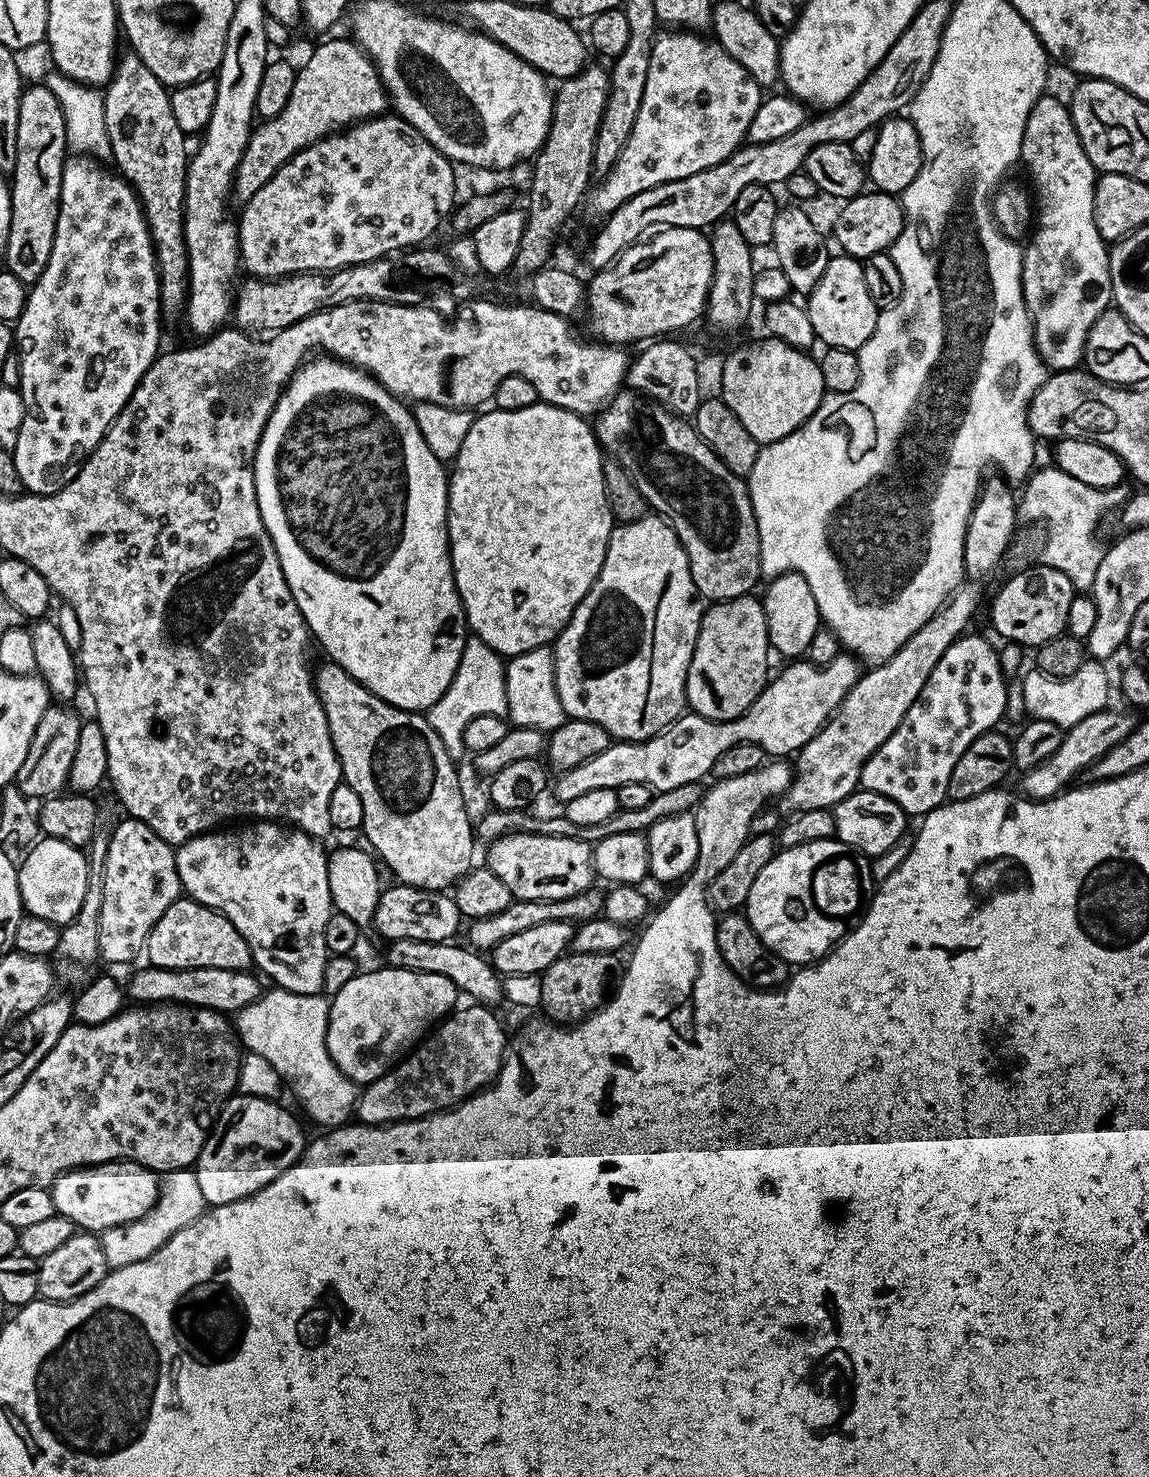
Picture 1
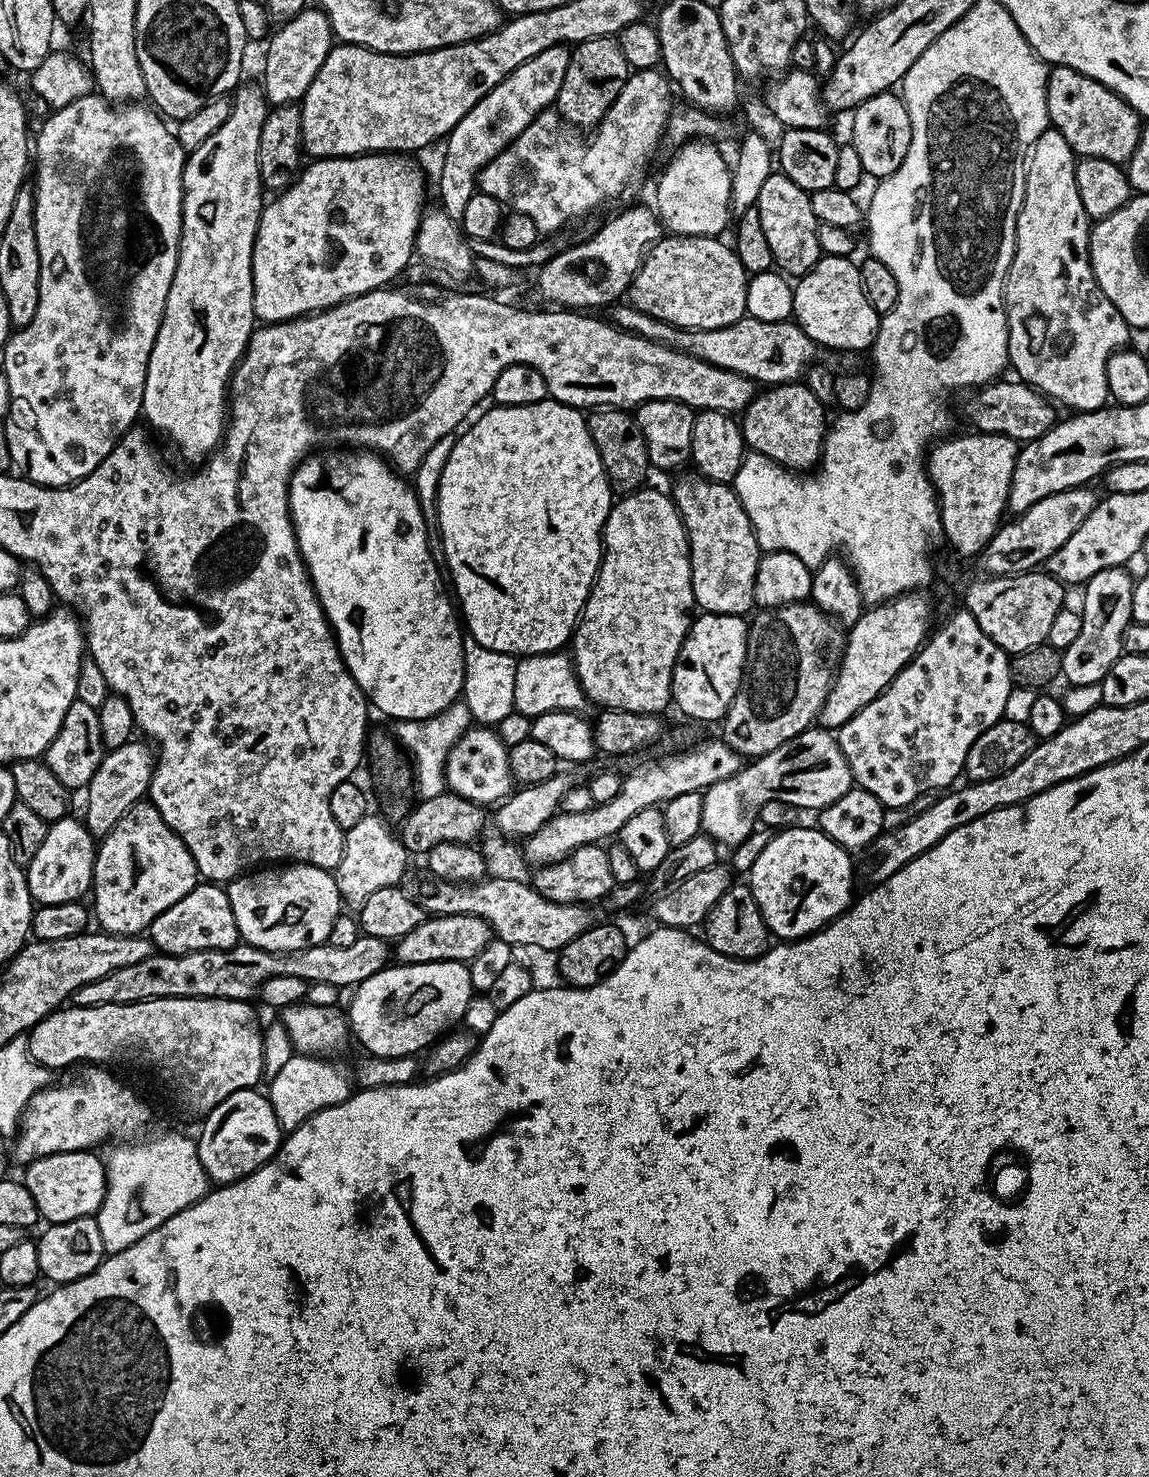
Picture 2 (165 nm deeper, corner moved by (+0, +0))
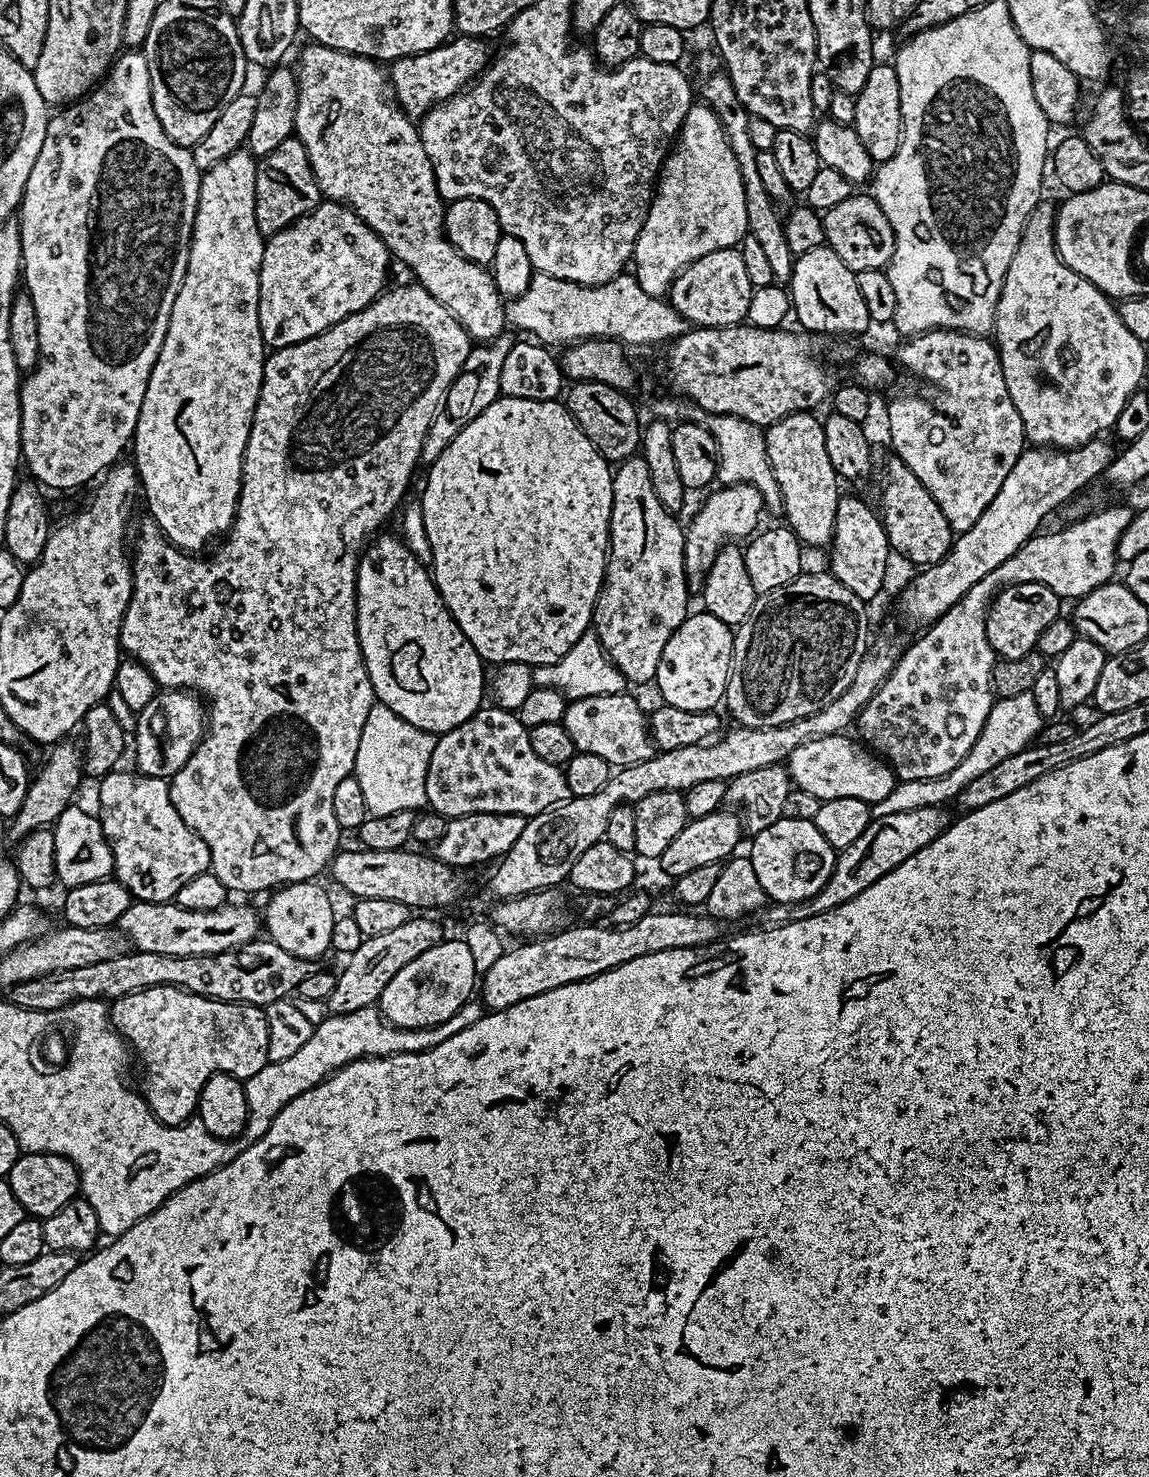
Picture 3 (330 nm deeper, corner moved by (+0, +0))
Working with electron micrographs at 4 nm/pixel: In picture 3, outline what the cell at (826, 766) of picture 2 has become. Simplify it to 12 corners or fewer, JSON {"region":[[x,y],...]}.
{"region":[[851,735],[788,755],[791,783],[816,802],[878,803],[898,783]]}

